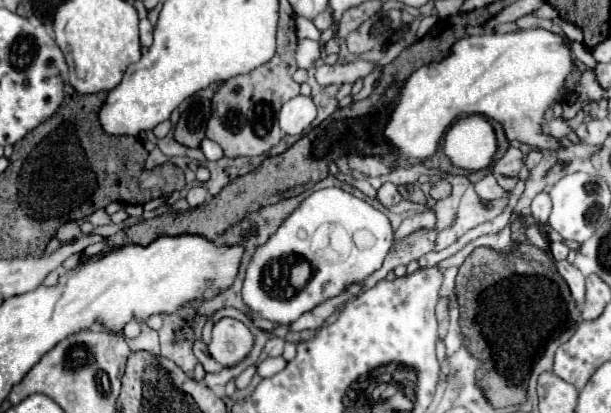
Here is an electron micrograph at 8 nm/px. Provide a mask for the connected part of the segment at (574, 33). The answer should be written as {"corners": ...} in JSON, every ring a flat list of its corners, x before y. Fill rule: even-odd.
{"corners":[[556,17,554,19,554,23,558,25,558,27,562,27,562,31,572,39,572,41,578,41,578,43,582,43,582,31,580,31,580,27,578,25,574,25,574,23,570,23,570,21,564,21,562,17]]}

